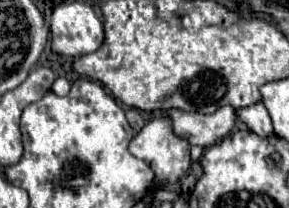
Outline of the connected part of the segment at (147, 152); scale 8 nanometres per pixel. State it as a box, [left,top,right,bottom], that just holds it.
[130,117,190,183]

